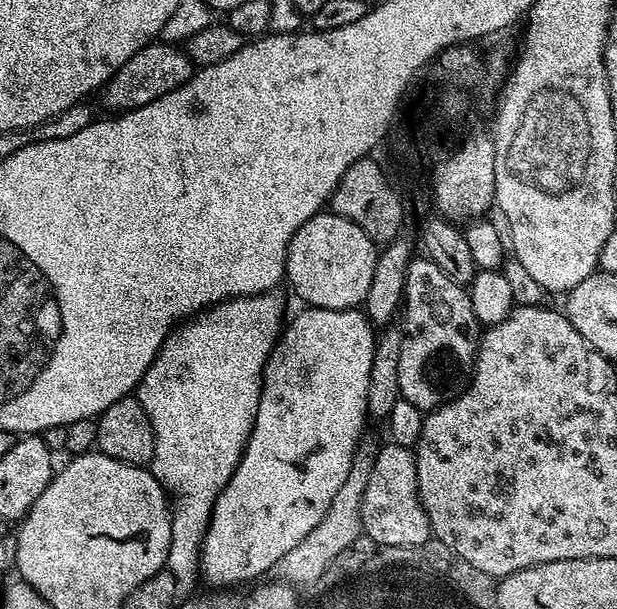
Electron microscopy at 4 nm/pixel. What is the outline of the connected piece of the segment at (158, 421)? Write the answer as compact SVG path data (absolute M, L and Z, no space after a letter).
M277 293L241 295L238 299L206 307L200 315L184 320L170 331L135 392L155 433L155 453L151 464L153 476L172 496L173 524L167 569L175 577L178 592L185 593L199 583L201 542L209 528L215 501L227 481L231 481L231 473L239 465L241 454L251 437L255 415L259 413L265 362L281 338L284 315L285 303Z

